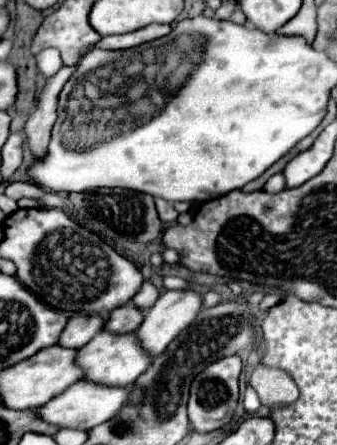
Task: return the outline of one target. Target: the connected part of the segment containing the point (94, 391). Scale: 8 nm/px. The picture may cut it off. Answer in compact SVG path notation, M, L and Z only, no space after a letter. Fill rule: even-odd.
M79 381L73 383L71 387L67 387L61 395L53 397L49 403L33 409L35 415L39 415L39 419L43 419L45 423L51 423L59 429L91 429L107 419L111 419L111 415L115 415L119 411L119 407L123 407L123 403L127 401L129 391L125 387L99 387L95 383L87 383L87 381Z

